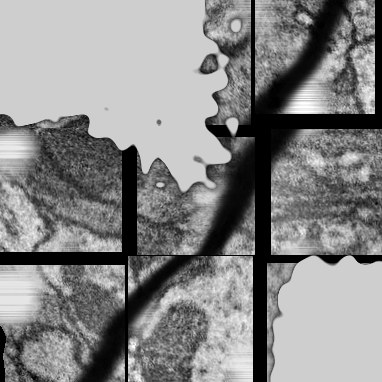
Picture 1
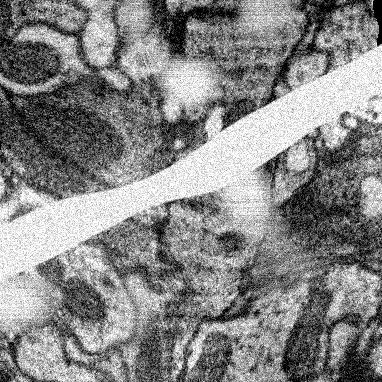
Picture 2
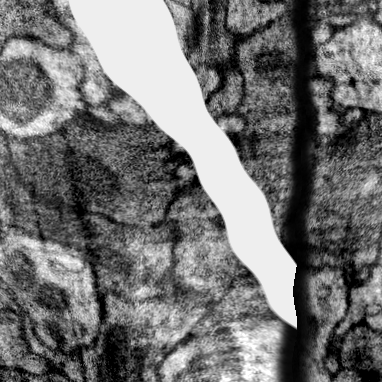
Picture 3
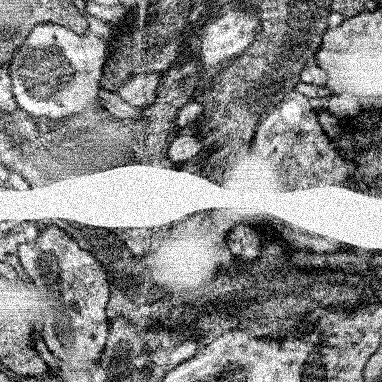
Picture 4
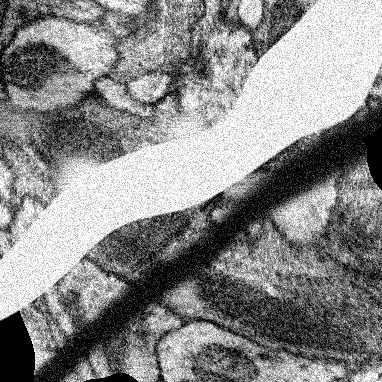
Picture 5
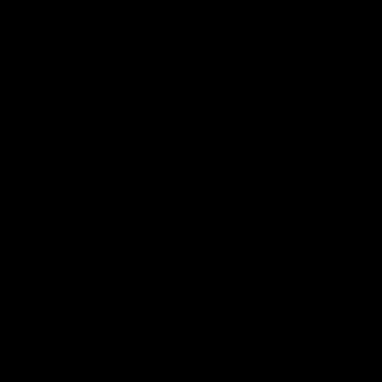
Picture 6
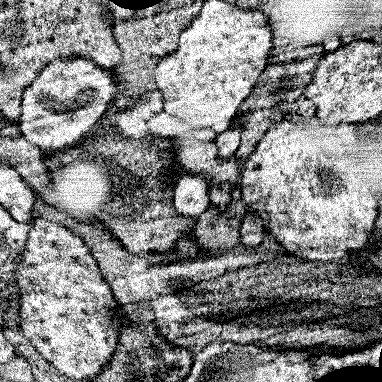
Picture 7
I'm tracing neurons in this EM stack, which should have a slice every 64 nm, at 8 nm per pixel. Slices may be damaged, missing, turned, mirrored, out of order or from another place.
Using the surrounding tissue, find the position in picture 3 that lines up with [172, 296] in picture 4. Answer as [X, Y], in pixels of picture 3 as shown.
[171, 283]

